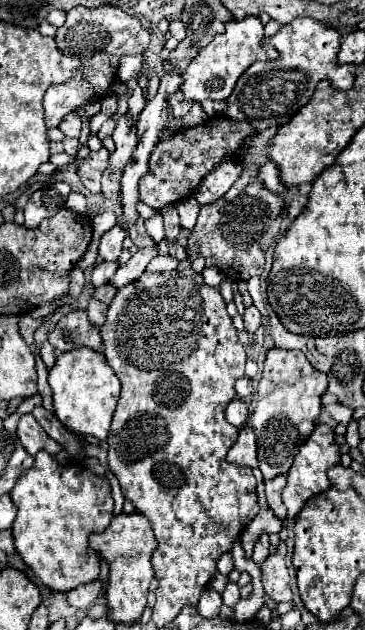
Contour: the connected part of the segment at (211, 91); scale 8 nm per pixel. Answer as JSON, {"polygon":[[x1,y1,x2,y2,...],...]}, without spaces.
{"polygon":[[246,17,242,21,228,21,226,31,222,35,216,35,206,47,200,49,200,53,190,61,188,69,184,71,184,83,180,91,184,93,184,99,192,101,204,101,204,99,226,99,232,93,232,87,236,85,238,77,256,61,271,61,278,57,278,51,270,44,263,44,264,27,258,17]]}

